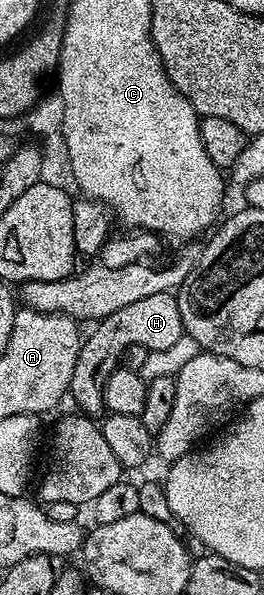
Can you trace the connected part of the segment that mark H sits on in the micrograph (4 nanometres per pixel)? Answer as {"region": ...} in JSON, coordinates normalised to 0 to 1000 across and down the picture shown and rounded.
{"region":[[[655,491],[598,492],[561,501],[527,503],[485,516],[424,523],[417,529],[375,538],[356,555],[314,571],[303,590],[288,597],[288,617],[273,617],[273,637],[258,655],[261,672],[295,679],[292,692],[311,697],[383,696],[402,687],[394,677],[394,650],[424,630],[462,612],[477,587],[527,580],[564,588],[614,590],[652,582],[693,563],[682,516],[670,497]]]}

